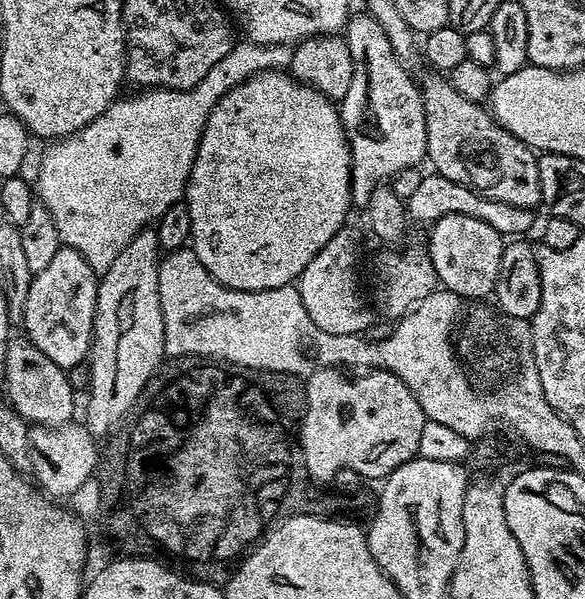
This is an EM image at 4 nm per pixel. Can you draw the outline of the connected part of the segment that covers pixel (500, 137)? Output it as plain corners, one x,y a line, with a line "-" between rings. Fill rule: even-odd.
437,74
429,75
433,76
427,77
425,81
422,79
419,87
427,126
425,155
428,163
433,163
432,171
489,199
529,209
538,207
541,204
538,153
528,148
519,138
515,138
515,134
507,131
488,107
471,102
471,98
463,98
463,94
459,94
459,90
455,90
455,86
451,86
448,79

